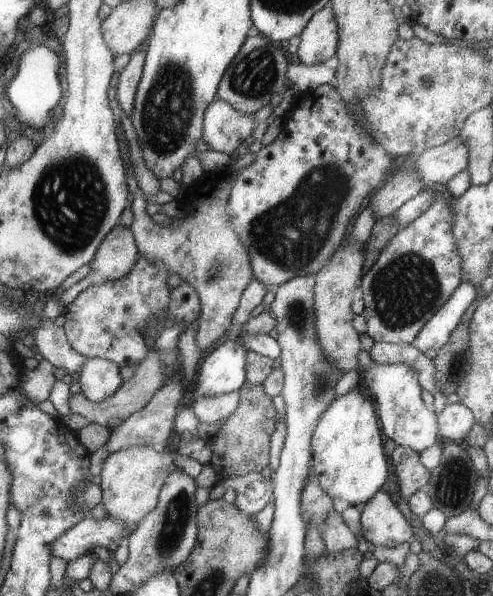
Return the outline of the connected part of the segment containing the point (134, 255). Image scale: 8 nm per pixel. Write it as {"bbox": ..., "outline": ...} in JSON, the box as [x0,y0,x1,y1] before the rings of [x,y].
{"bbox":[59,225,138,308],"outline":[[[116,225],[101,240],[91,270],[82,282],[73,284],[59,294],[59,304],[65,308],[89,285],[99,285],[106,281],[122,278],[138,260],[138,249],[129,228]]]}

